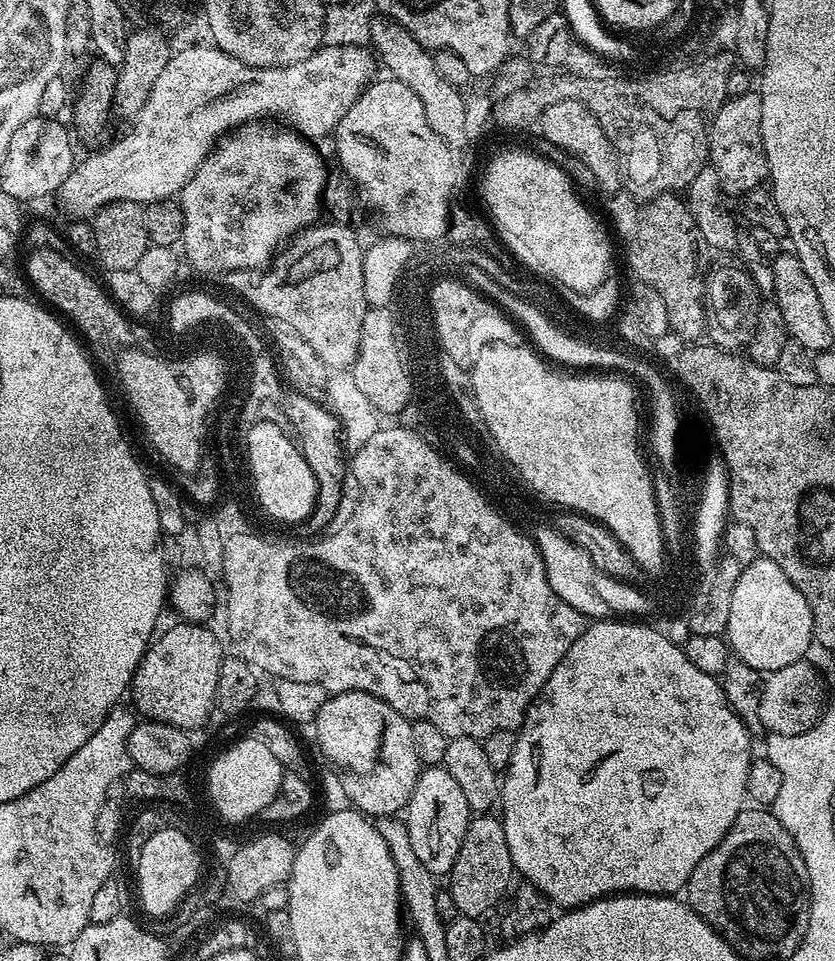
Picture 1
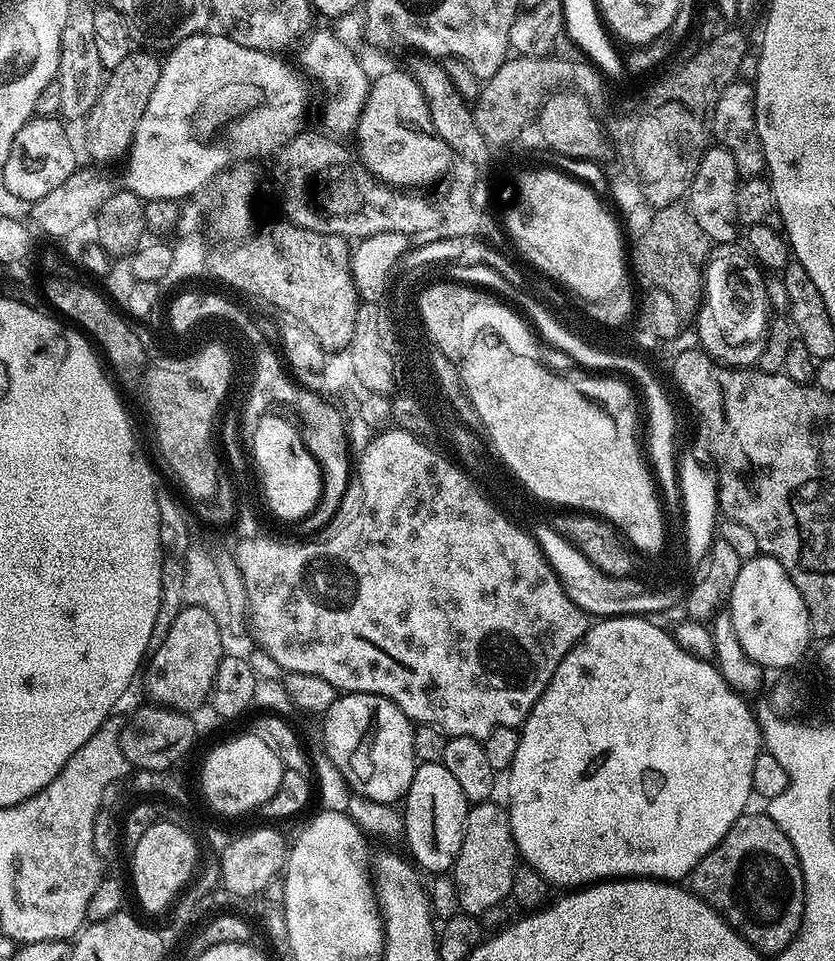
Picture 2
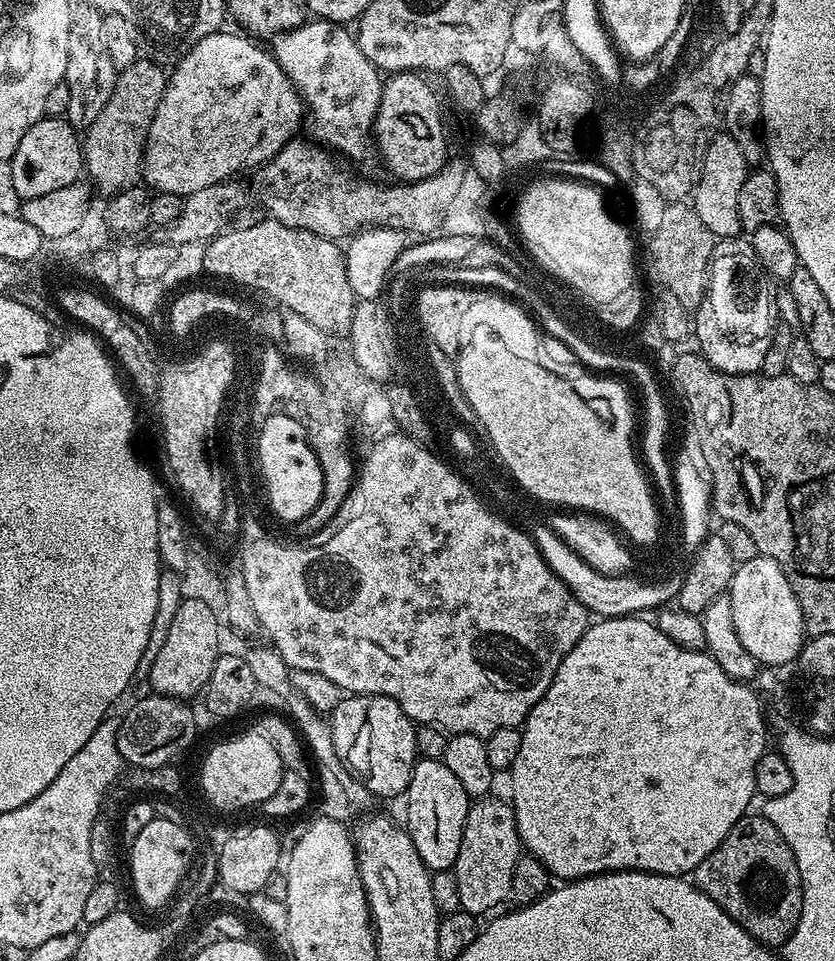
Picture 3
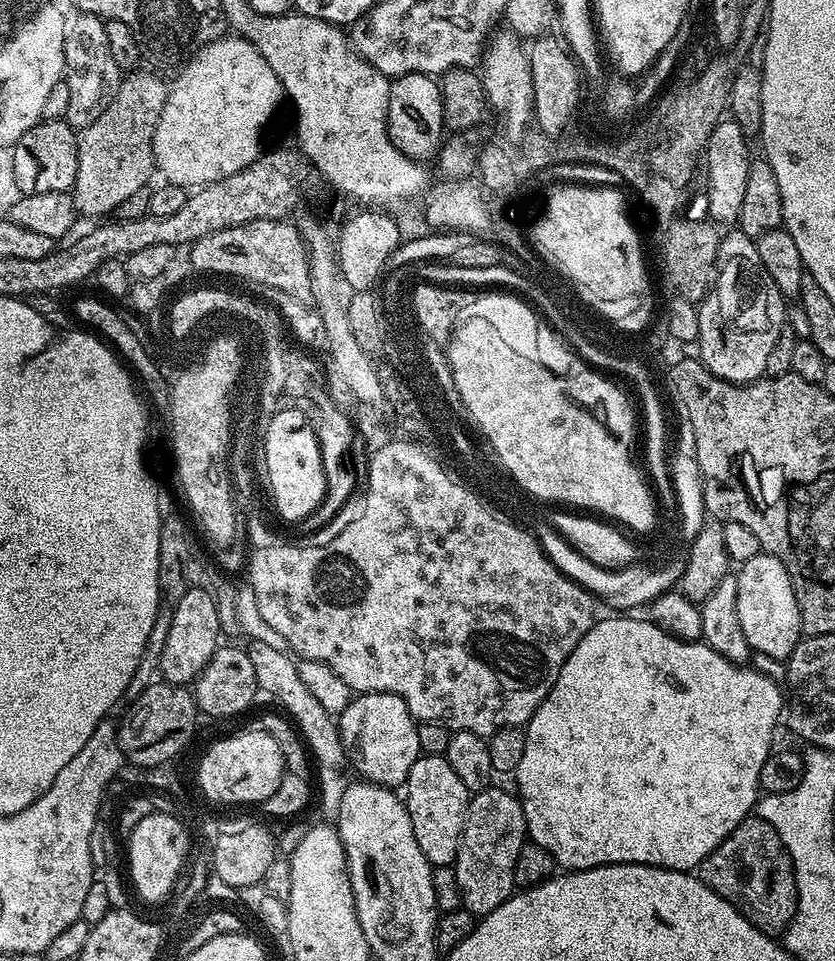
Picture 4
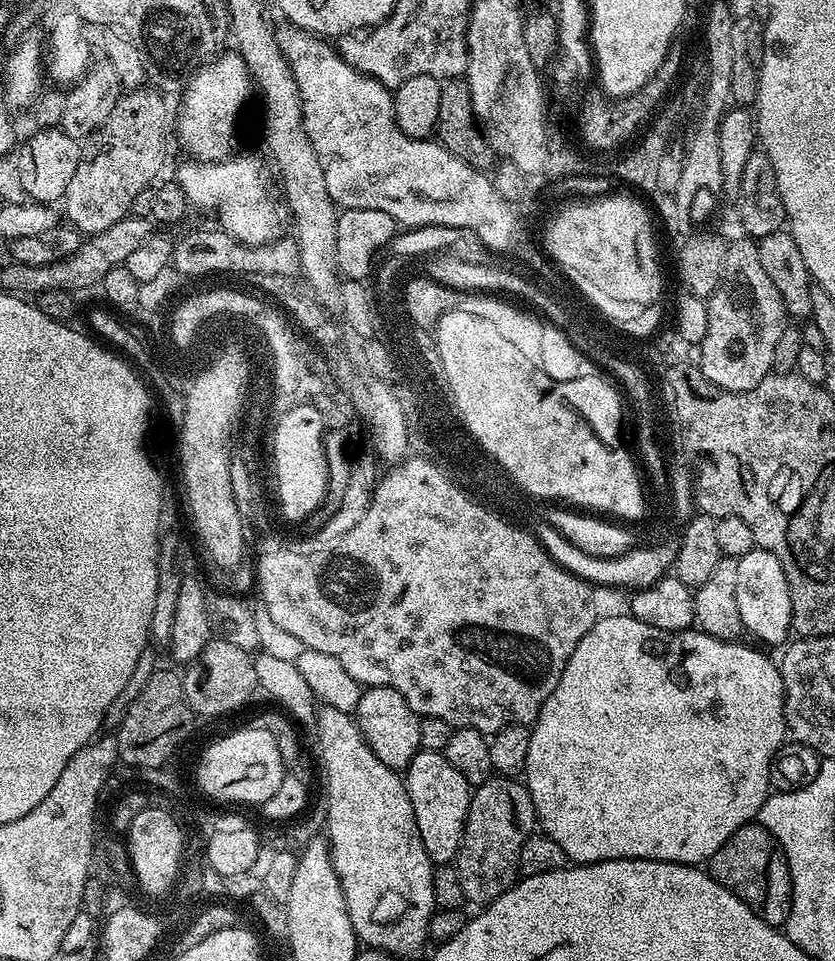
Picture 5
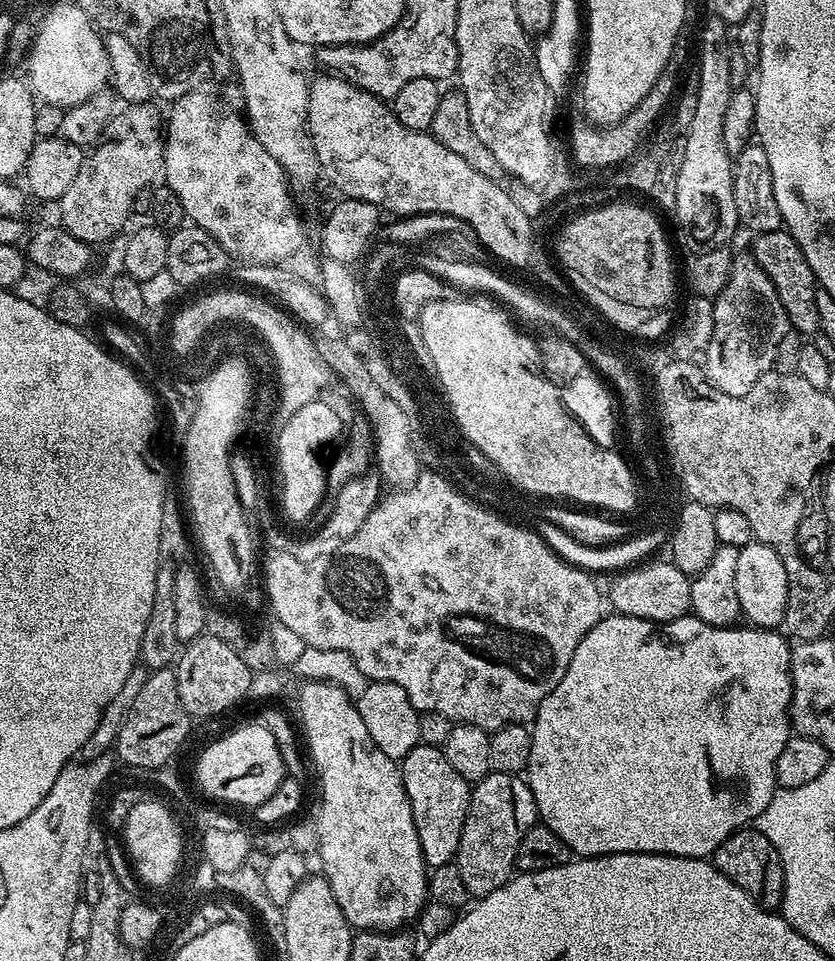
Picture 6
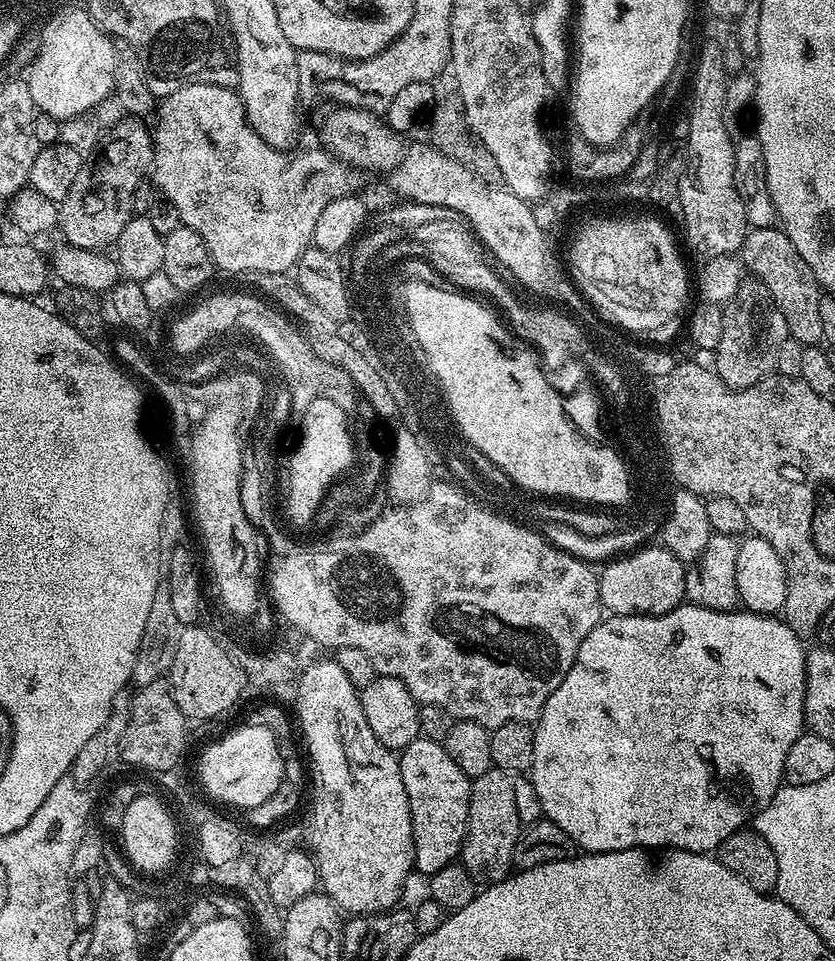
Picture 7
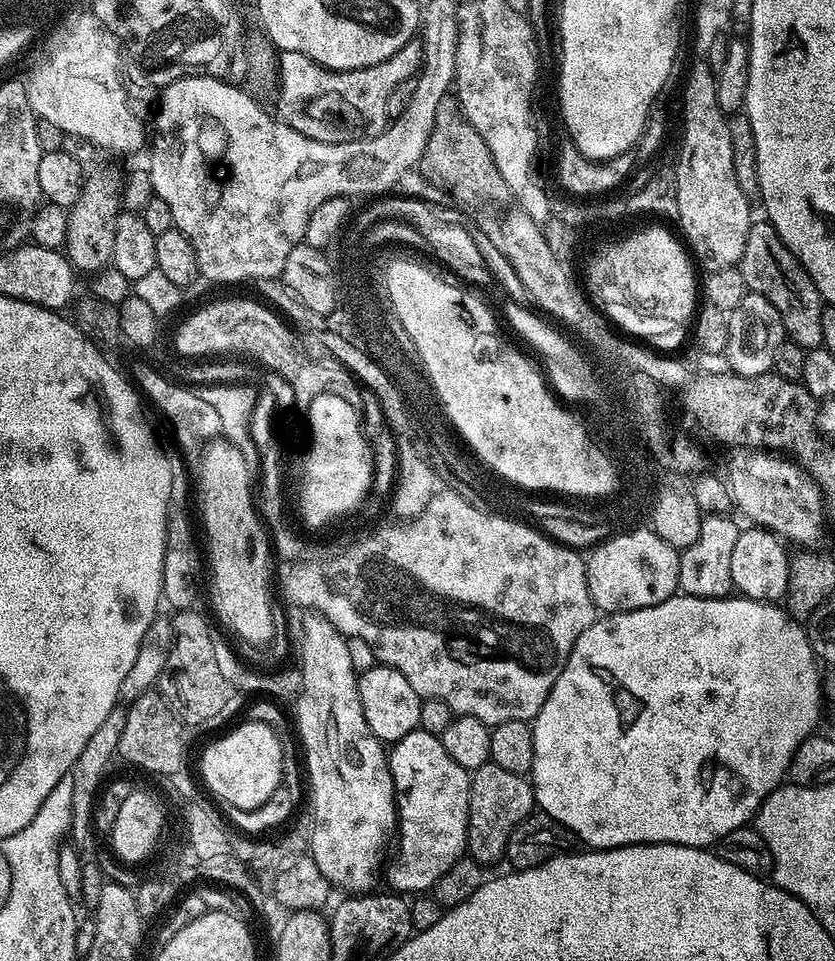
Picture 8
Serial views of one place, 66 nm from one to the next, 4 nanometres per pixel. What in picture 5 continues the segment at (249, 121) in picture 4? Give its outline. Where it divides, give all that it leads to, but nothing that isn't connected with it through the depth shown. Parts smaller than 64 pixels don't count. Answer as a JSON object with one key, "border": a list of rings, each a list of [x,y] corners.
{"border":[[[239,54],[224,55],[217,55],[191,77],[179,97],[180,117],[175,117],[174,134],[176,130],[181,146],[196,162],[219,162],[233,155],[240,111],[254,96],[253,78],[246,62]]]}

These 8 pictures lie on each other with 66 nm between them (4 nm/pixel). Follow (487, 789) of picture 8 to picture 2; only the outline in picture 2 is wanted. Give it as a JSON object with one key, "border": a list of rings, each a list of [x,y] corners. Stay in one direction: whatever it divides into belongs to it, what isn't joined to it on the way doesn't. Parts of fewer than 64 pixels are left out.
{"border":[[[485,802],[472,804],[468,809],[466,826],[464,827],[464,841],[458,850],[458,858],[450,869],[450,875],[458,886],[458,902],[467,915],[477,918],[483,917],[483,912],[491,910],[495,904],[509,899],[512,890],[512,879],[518,867],[518,853],[516,844],[512,841],[512,827],[508,817],[507,807],[503,803]]]}

